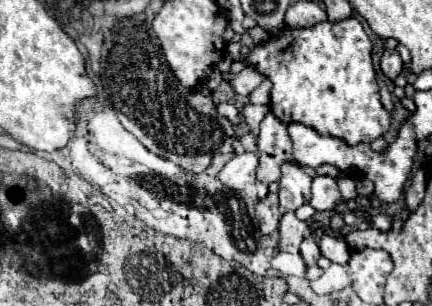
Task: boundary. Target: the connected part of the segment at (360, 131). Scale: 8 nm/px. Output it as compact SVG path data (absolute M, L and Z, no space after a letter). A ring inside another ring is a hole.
M348 17L340 23L316 23L312 27L284 27L280 33L272 35L260 45L240 49L240 63L256 69L266 79L272 81L270 91L270 113L282 123L302 123L318 131L320 135L330 135L346 141L348 145L370 143L376 137L384 137L390 129L390 113L380 103L380 89L376 83L376 71L372 65L372 41L364 33L358 19Z

